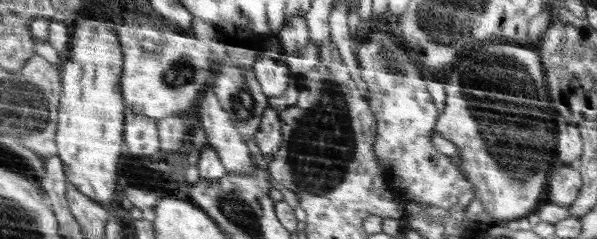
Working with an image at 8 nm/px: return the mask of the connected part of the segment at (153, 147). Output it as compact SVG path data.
M125 114L125 146L131 156L151 156L160 148L160 131L154 118L135 114Z

